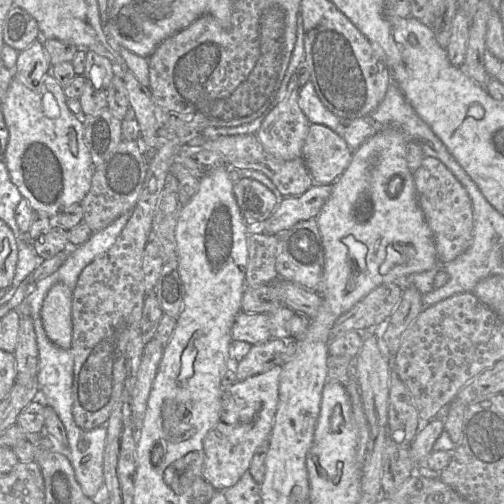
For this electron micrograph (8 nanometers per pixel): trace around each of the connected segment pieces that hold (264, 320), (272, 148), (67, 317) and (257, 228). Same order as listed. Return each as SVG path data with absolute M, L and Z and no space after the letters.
M241 311L231 328L231 338L233 341L248 342L252 346L271 339L269 314Z
M294 74L288 83L284 99L268 113L256 132L264 150L283 161L302 157L310 126L298 106L298 92Z
M62 283L53 285L45 296L41 319L49 340L62 349L72 344L72 290Z
M332 184L313 185L299 196L285 197L265 221L248 227L248 233L279 235L300 221L316 219L329 199Z

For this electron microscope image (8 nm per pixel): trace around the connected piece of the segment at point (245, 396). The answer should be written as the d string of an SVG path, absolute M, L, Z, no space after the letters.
M282 365L223 388L217 424L204 438L202 475L216 491L234 486L249 469L256 449L268 440L279 402L279 378Z

